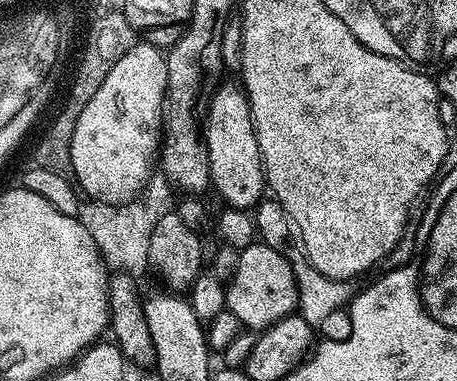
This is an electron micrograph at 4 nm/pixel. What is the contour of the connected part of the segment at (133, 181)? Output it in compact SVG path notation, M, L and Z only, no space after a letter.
M143 41L137 43L122 59L114 63L106 81L98 88L86 105L74 128L70 142L71 174L77 188L89 200L106 203L128 203L135 199L146 185L158 163L162 146L162 128L166 122L166 96L168 93L168 60L161 48Z

